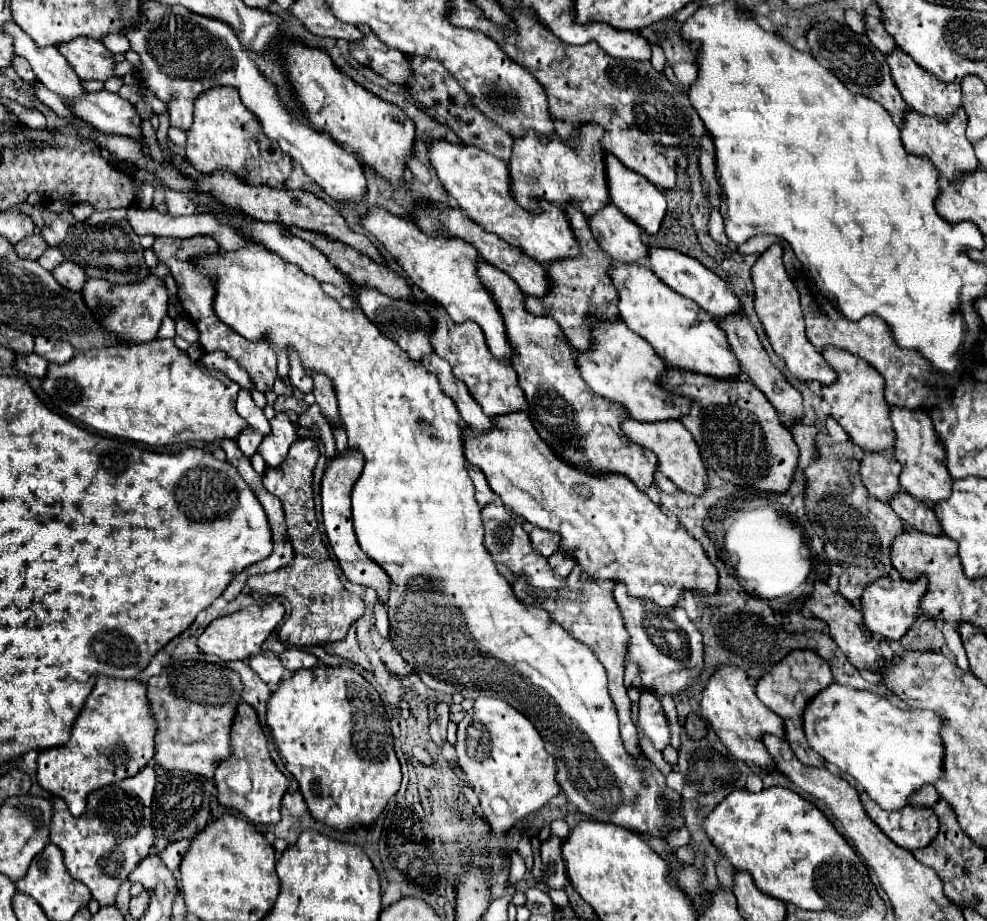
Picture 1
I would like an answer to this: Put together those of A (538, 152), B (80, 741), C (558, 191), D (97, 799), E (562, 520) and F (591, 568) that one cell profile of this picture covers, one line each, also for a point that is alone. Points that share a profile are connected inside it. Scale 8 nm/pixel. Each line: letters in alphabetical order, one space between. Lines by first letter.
A C
B
D
E F

